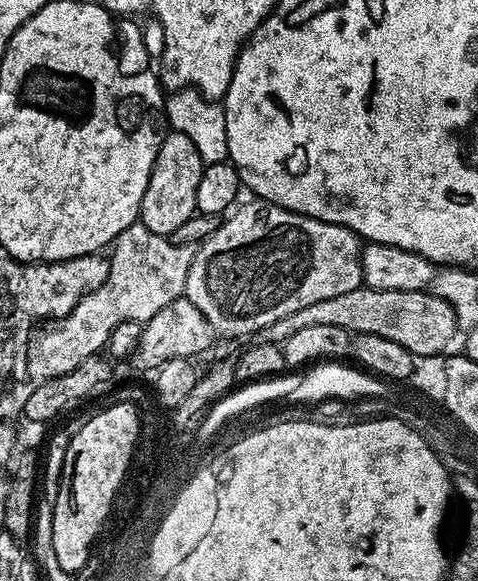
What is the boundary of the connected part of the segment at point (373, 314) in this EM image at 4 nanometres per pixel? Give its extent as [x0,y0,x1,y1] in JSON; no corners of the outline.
[257,287,458,359]

